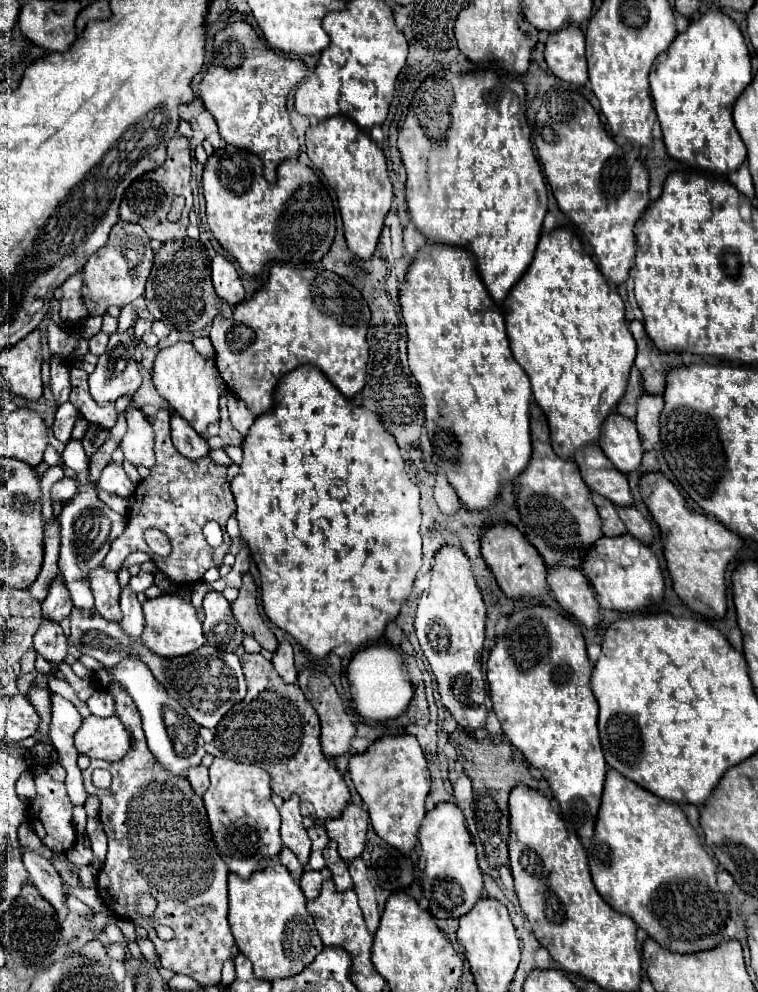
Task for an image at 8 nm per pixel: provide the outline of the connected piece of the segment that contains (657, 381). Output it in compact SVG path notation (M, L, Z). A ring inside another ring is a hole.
M631 320L629 330L633 332L637 340L637 358L635 366L641 372L643 388L647 394L663 394L665 390L665 376L671 368L681 366L681 354L679 352L659 352L651 338L645 332L645 326L641 320Z

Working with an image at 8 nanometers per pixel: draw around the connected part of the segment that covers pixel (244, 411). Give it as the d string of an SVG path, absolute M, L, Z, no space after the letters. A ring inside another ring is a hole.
M225 392L225 396L227 396L227 410L229 410L229 418L231 418L233 426L235 426L235 428L245 436L245 434L247 434L247 430L249 430L249 426L251 426L251 424L253 424L253 420L255 420L255 416L249 412L247 404L243 404L243 400L239 400L235 394Z

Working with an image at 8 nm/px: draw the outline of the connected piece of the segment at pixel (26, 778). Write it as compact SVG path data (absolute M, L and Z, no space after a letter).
M23 772L21 778L17 780L17 796L23 802L29 802L35 798L35 782L33 782L33 774L31 772Z

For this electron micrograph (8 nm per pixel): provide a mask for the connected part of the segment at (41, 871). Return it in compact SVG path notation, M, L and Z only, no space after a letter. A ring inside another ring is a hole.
M23 848L23 864L31 876L31 882L37 886L41 896L57 910L57 914L65 914L65 892L63 892L63 880L55 872L53 864L45 860L43 856Z

